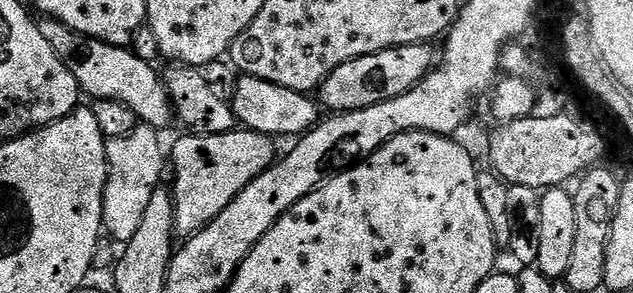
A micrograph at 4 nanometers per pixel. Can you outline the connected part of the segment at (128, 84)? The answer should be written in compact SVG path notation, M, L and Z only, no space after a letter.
M47 17L39 20L40 32L46 41L50 41L50 49L58 53L62 65L74 73L81 92L89 95L89 100L109 99L122 101L122 105L134 109L137 120L143 126L165 129L174 123L172 98L164 84L161 72L156 72L140 55L135 55L128 47L115 47L97 39L80 35L70 27L65 27L57 19Z

